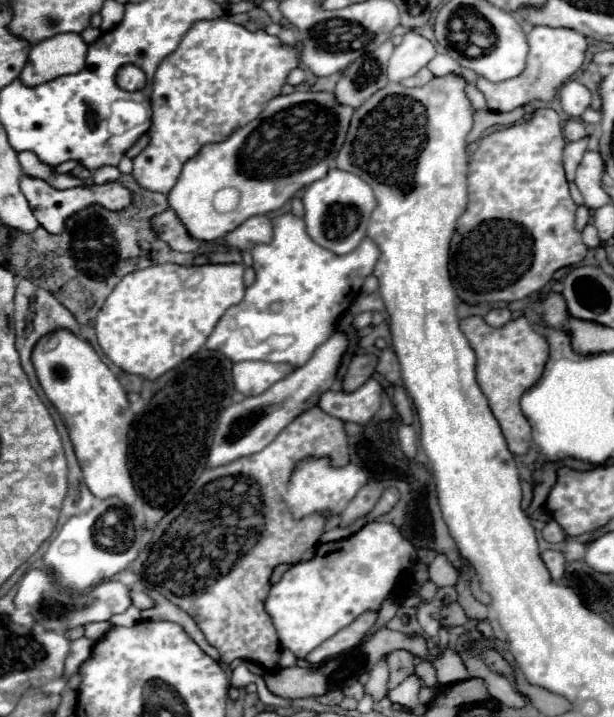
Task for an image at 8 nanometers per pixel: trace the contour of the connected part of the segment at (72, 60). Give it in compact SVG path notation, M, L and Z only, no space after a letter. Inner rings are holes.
M65 32L37 42L29 50L27 64L21 72L25 86L37 86L65 74L77 74L85 66L87 44L81 34Z

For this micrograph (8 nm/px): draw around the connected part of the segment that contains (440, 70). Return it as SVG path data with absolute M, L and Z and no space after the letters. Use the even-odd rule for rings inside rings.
M437 54L437 56L427 64L427 68L429 68L435 76L447 76L447 74L453 72L453 74L463 74L463 76L467 76L471 82L477 80L477 76L475 76L473 72L461 70L459 64L457 64L451 56L447 56L447 54Z

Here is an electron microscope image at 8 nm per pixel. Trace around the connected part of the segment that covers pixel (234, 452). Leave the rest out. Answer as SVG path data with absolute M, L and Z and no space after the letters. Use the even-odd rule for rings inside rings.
M333 332L327 342L323 342L307 360L307 364L293 370L289 376L273 384L269 390L265 390L259 396L249 396L241 402L235 402L227 406L219 416L219 426L213 438L213 448L209 454L209 466L223 466L237 458L251 456L259 450L263 450L287 424L291 424L295 418L311 410L323 392L327 392L337 376L339 364L343 354L347 352L349 338L345 332Z

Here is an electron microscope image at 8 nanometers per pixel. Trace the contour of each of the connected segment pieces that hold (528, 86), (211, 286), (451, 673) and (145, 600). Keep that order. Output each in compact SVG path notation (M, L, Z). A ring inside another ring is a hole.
M535 26L529 36L529 58L527 68L521 76L505 80L505 82L489 82L485 78L477 80L477 88L485 94L487 106L493 112L511 112L519 106L525 106L529 100L551 100L559 86L573 78L573 74L583 66L585 52L587 52L587 38L581 32L571 28L551 28L551 26Z
M157 264L135 270L107 296L95 320L97 342L121 370L155 380L199 352L223 312L245 294L243 264Z
M447 648L445 652L441 652L437 656L429 656L429 662L433 662L433 666L437 670L437 680L441 686L457 684L459 680L467 678L467 670L465 670L461 658L451 648Z
M133 590L133 592L131 592L131 600L133 600L133 604L135 604L139 610L147 610L147 608L153 608L153 606L155 606L153 598L149 598L143 590Z

